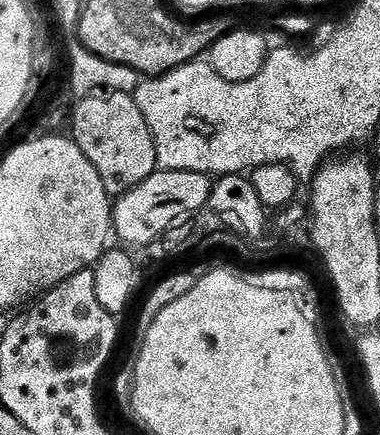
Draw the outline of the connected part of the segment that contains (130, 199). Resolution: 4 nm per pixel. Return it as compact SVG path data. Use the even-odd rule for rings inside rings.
M154 171L147 181L135 185L125 195L116 196L111 207L111 231L118 244L142 249L155 242L174 225L206 210L209 202L210 176L190 171Z

